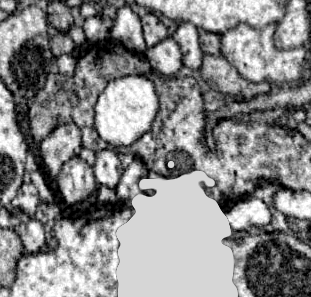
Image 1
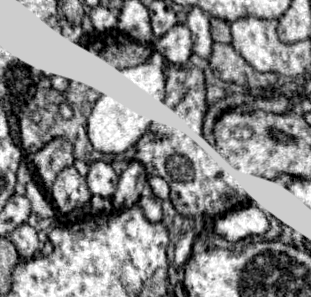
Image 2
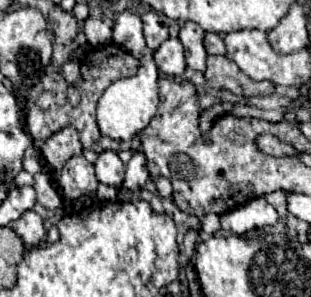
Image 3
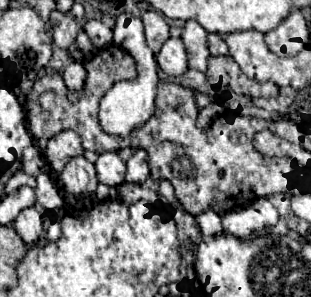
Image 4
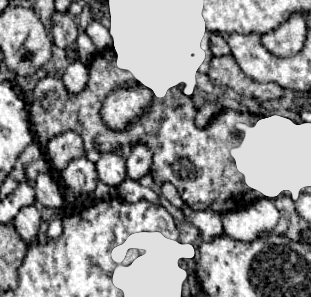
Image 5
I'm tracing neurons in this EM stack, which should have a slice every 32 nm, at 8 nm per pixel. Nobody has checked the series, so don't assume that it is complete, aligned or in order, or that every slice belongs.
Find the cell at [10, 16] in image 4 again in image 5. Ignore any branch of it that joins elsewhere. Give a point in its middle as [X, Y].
[26, 46]

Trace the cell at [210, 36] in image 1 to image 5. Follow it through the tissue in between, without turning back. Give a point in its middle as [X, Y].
[219, 45]

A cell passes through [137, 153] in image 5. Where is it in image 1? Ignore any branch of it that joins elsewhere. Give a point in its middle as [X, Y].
[131, 189]

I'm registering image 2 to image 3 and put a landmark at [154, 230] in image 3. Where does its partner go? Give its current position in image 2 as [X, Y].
[148, 240]

